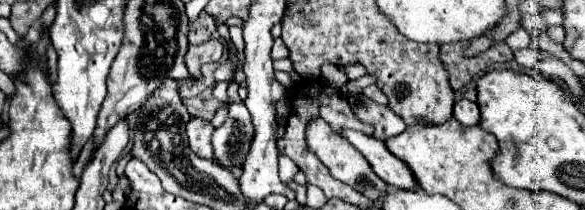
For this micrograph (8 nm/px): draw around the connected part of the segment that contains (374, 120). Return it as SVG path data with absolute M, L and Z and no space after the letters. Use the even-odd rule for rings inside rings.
M364 94L350 96L348 102L354 108L354 114L358 116L358 120L362 120L364 124L370 124L374 128L374 136L378 140L396 136L396 134L404 132L404 128L406 128L404 120L400 116L396 116L388 106L376 104L376 102L368 100Z

